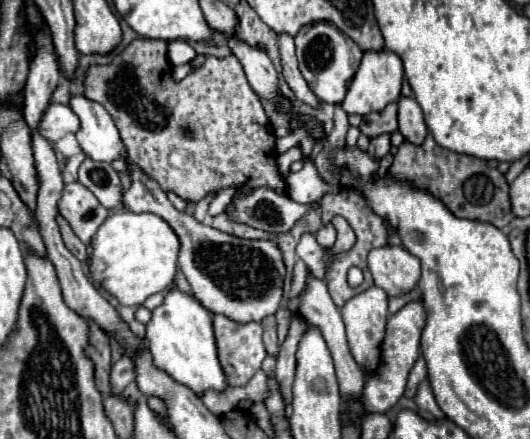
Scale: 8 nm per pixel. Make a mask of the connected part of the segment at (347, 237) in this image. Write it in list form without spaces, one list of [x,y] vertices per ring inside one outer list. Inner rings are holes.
[[[339,219],[339,221],[335,223],[335,229],[337,229],[337,241],[335,241],[333,249],[335,249],[337,253],[351,249],[353,243],[355,243],[355,233],[353,233],[353,229],[349,227],[349,223],[347,223],[345,219]]]

